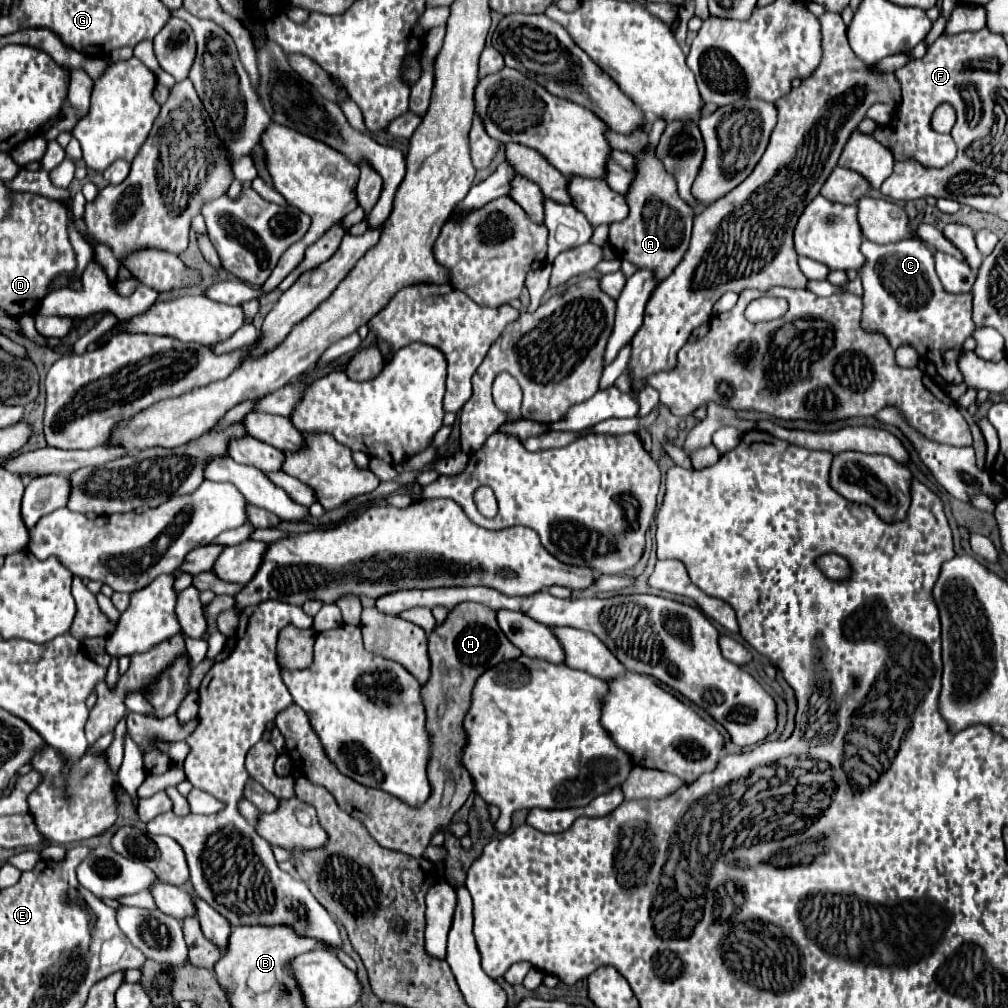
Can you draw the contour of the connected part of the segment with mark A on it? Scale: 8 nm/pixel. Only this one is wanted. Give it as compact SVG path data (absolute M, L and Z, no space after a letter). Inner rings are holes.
M608 132L608 140L612 142L612 148L616 150L626 150L632 154L640 152L638 158L638 176L632 186L632 190L626 194L626 202L630 206L630 214L624 222L610 224L610 244L622 260L632 262L638 270L652 270L654 278L660 282L668 278L676 264L684 258L688 244L690 244L690 234L692 234L692 220L694 220L694 210L678 196L676 182L674 178L656 162L654 150L642 152L646 144L646 132L636 132L632 138L624 138L616 132ZM652 204L652 214L646 214L646 206Z

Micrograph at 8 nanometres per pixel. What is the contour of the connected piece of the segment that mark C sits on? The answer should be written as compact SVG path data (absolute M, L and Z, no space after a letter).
M916 238L896 242L892 246L880 246L866 240L862 244L862 254L868 258L866 268L860 272L864 286L862 326L888 336L888 342L894 348L906 342L912 344L920 358L936 362L938 374L946 382L960 384L962 374L956 362L962 354L964 340L974 330L972 292L946 292L934 270L932 250Z

